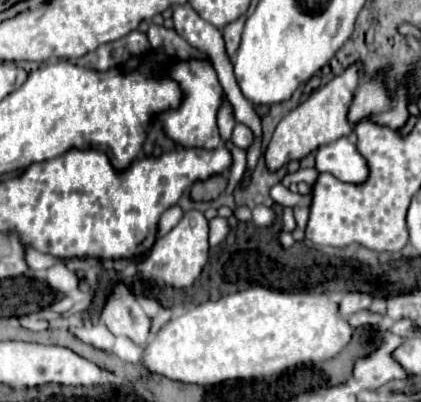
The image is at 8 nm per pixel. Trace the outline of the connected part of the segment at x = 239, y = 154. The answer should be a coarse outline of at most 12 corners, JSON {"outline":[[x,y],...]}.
{"outline":[[226,143],[233,159],[226,192],[232,194],[246,167],[246,151]]}

